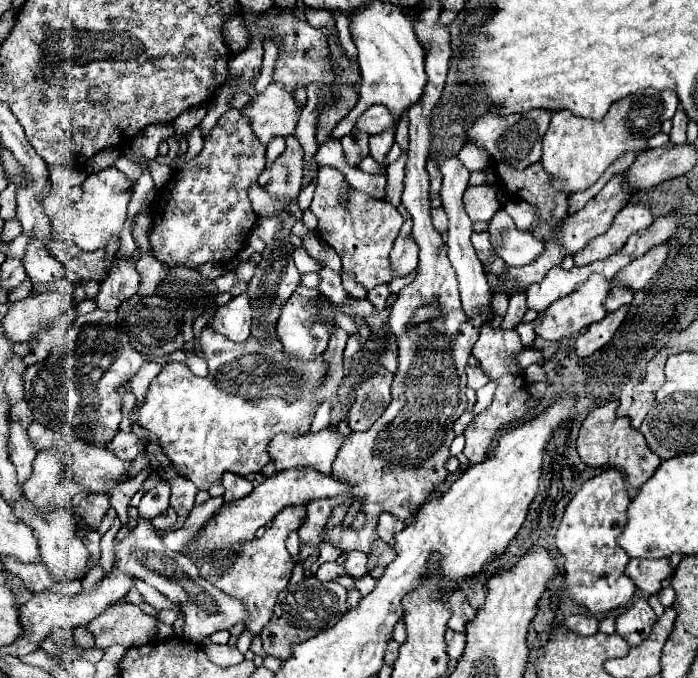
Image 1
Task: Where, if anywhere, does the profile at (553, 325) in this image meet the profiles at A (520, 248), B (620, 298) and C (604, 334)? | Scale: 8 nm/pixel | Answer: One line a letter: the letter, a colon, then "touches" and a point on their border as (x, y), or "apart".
A: apart
B: touches (603, 301)
C: touches (592, 323)

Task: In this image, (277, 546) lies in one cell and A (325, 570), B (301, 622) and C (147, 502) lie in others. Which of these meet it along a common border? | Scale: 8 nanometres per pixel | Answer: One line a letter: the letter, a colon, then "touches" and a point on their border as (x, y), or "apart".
A: apart
B: touches (273, 608)
C: touches (223, 592)

